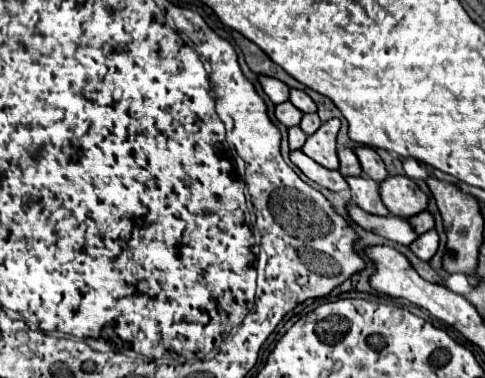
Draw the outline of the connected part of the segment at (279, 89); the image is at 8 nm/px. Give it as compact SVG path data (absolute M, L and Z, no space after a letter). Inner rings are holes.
M258 75L258 81L260 81L264 93L272 99L272 103L288 101L288 85L284 85L282 81L278 81L274 77L262 77L262 75Z

